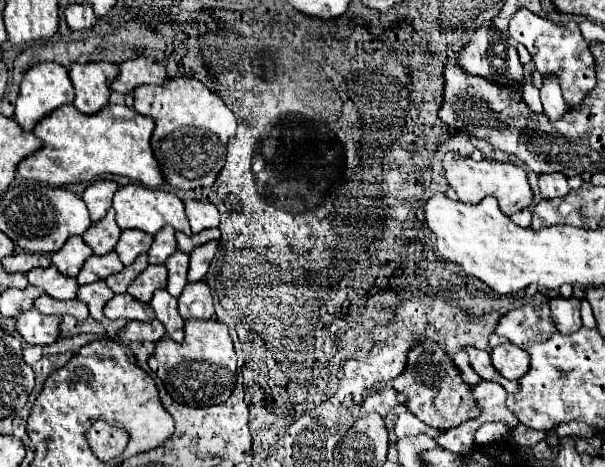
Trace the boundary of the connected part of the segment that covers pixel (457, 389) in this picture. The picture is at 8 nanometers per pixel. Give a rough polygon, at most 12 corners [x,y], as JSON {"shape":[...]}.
{"shape":[[429,339],[393,387],[433,429],[477,417],[471,387]]}

